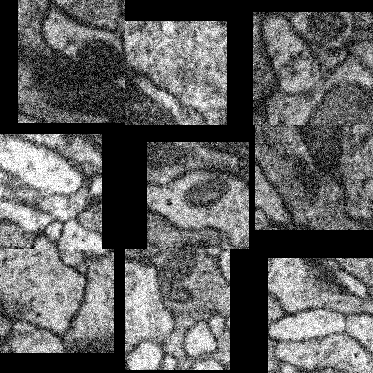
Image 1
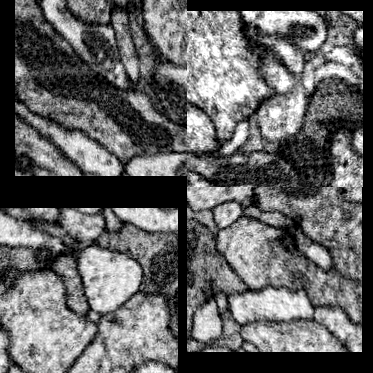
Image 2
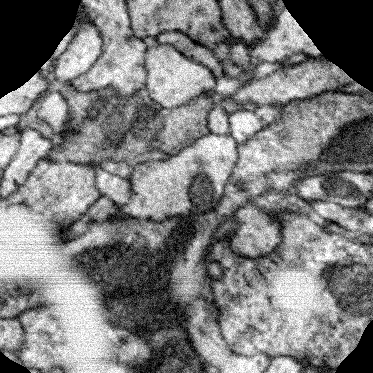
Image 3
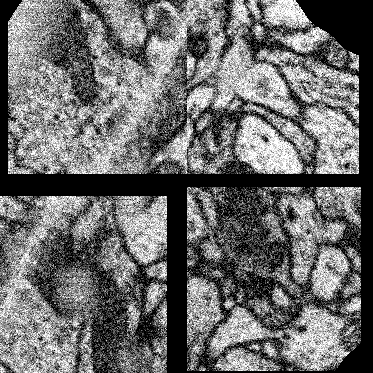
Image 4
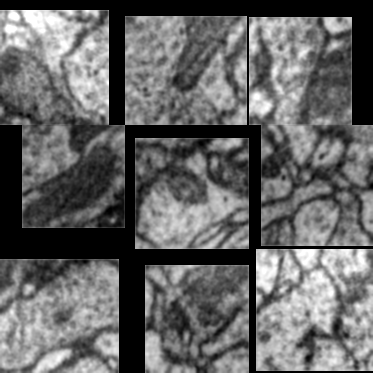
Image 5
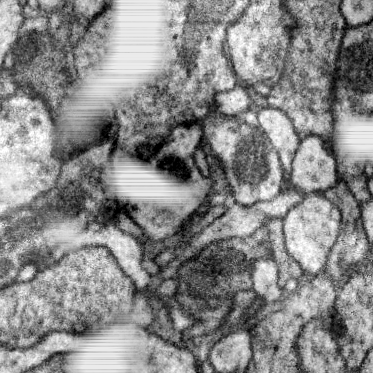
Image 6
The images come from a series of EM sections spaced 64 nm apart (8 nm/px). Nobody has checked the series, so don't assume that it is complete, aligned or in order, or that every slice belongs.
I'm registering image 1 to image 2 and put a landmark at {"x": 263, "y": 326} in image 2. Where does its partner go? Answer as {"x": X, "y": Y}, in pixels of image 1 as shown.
{"x": 294, "y": 341}

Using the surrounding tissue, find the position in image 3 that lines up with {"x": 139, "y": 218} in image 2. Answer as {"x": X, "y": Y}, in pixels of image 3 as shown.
{"x": 205, "y": 145}

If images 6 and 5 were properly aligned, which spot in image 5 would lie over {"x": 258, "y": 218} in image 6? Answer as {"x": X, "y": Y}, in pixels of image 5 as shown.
{"x": 268, "y": 219}

